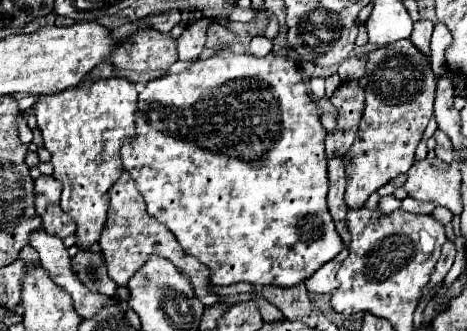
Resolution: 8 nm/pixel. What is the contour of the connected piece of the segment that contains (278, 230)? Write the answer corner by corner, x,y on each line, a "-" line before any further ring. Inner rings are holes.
221,49
213,57
193,61
181,73
169,73
155,81
149,81
145,89
139,93
139,113
137,113
137,133
129,145
121,149
123,167
131,173
137,189
145,197
147,213
161,221
181,243
181,247
205,263
213,273
213,285
233,285
239,281
253,285
281,285
293,287
313,275
319,267
331,261
341,249
343,241
335,231
333,219
327,209
327,155
325,155
325,137
327,131
321,125
321,111
307,95
307,87
303,83
299,65
289,57
277,57
273,53
265,57
255,57
249,53
233,53
229,49

